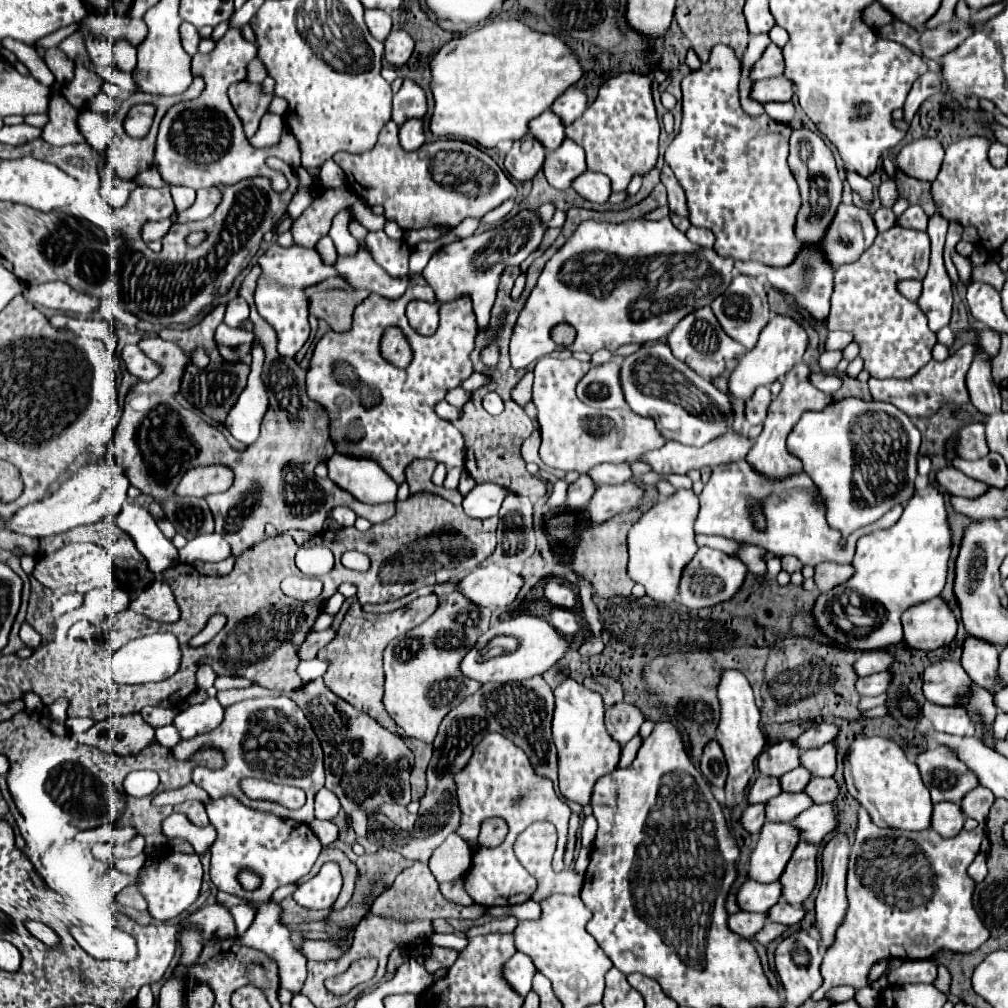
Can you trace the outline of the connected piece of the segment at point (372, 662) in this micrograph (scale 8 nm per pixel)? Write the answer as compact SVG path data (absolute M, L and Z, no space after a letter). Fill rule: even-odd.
M427 595L419 597L413 603L399 607L391 613L367 613L363 607L353 601L349 611L345 613L341 627L337 629L337 635L331 643L327 643L323 649L319 649L317 659L323 659L329 663L329 669L325 673L325 685L341 699L345 699L355 709L367 713L381 725L381 697L383 697L383 663L381 655L383 649L391 639L397 635L405 635L411 627L423 623L437 607L437 597Z

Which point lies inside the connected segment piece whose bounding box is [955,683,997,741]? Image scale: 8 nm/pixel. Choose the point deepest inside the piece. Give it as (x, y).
(978, 703)

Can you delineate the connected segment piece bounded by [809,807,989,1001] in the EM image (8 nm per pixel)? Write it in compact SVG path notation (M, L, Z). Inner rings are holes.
M861 807L847 869L849 907L835 933L833 945L823 957L823 985L813 991L809 999L823 999L825 991L837 985L865 987L871 965L883 957L929 959L939 949L959 953L979 949L989 939L989 931L973 909L971 895L975 883L967 877L967 867L979 853L985 835L985 823L973 831L961 831L951 839L939 837L933 829L879 829ZM901 835L915 845L913 853L909 847L901 855L895 853L893 841Z

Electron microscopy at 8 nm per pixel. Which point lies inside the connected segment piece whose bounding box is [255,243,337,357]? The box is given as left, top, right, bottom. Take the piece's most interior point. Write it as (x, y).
(279, 297)

